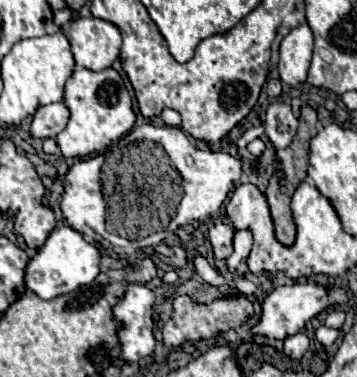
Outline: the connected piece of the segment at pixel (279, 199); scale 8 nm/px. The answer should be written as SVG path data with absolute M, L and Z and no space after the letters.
M276 176L270 178L270 184L266 188L266 198L268 198L272 220L274 220L274 226L276 226L276 236L282 244L290 246L296 238L296 224L294 224L294 218L292 218L292 212L290 212L290 206L288 206L290 194L282 192L280 180Z

